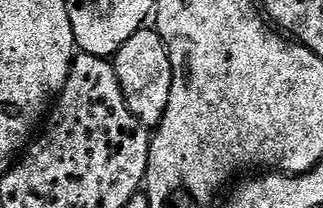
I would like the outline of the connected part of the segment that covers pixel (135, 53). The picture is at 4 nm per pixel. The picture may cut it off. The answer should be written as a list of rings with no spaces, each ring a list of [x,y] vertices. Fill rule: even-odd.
[[[151,27],[139,28],[116,51],[114,67],[118,74],[118,82],[122,86],[122,94],[130,106],[130,110],[145,126],[159,124],[166,114],[166,106],[170,102],[170,86],[172,85],[170,54],[166,50],[164,39]]]

